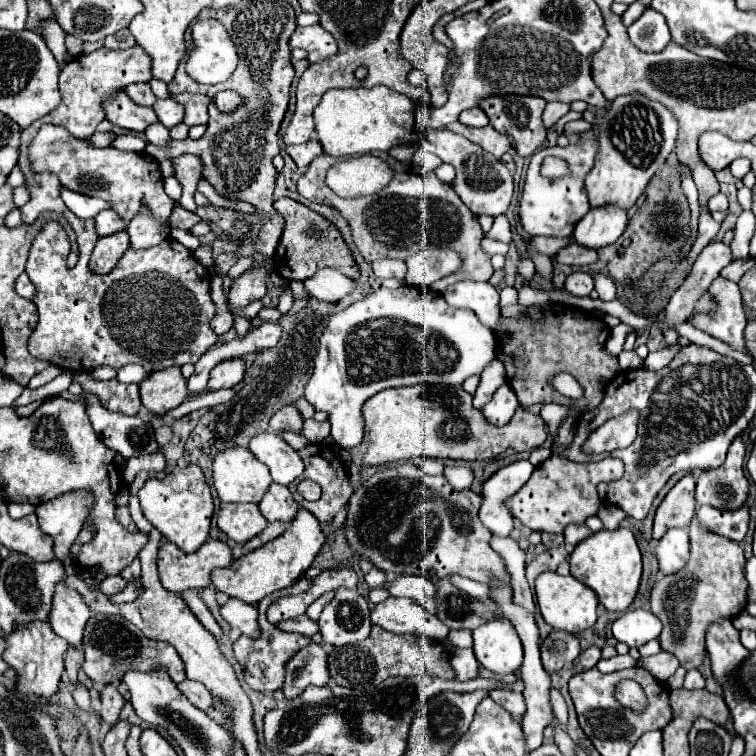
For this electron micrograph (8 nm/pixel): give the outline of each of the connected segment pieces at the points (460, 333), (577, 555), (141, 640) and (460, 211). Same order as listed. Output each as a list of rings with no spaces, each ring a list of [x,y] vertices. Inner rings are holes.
[[[402,285],[396,291],[380,287],[344,311],[328,315],[328,323],[322,331],[314,357],[314,371],[306,385],[304,397],[316,411],[320,409],[330,415],[328,421],[332,425],[334,443],[350,451],[364,439],[362,405],[368,397],[388,387],[410,387],[418,383],[458,387],[468,377],[480,375],[484,367],[494,359],[494,351],[494,333],[484,327],[472,311],[450,307],[440,293],[414,285]]]
[[[618,527],[614,531],[598,531],[586,537],[582,543],[576,545],[576,549],[570,555],[570,573],[584,585],[596,591],[600,603],[614,613],[622,613],[632,603],[640,575],[642,575],[642,559],[636,545],[636,539],[630,529]]]
[[[96,613],[88,619],[84,629],[84,673],[98,685],[118,685],[128,671],[150,671],[156,667],[164,667],[174,683],[186,679],[182,659],[170,643],[148,639],[138,627],[132,627],[120,615],[104,615]]]
[[[322,153],[316,157],[306,173],[298,179],[298,193],[310,201],[324,203],[334,207],[350,225],[352,239],[360,255],[372,263],[376,259],[406,259],[418,249],[432,249],[432,247],[446,247],[454,249],[462,255],[464,261],[464,275],[462,279],[474,281],[488,281],[492,273],[484,273],[490,267],[488,255],[480,249],[480,241],[484,237],[476,215],[460,201],[456,191],[442,183],[434,171],[420,171],[420,167],[412,167],[412,163],[394,161],[388,153],[382,159],[394,169],[394,179],[388,187],[384,187],[378,195],[358,197],[358,199],[342,199],[330,191],[324,183],[328,167],[332,167],[338,159]]]

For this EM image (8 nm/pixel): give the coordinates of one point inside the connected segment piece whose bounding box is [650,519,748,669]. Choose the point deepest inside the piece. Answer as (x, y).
(712, 586)

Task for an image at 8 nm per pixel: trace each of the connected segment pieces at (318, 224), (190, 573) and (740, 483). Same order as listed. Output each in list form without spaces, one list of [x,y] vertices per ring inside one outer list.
[[[288,197],[276,199],[274,207],[286,219],[286,227],[284,227],[280,245],[276,247],[276,253],[274,253],[274,269],[284,279],[304,281],[304,279],[312,277],[318,269],[324,269],[324,267],[332,267],[350,279],[358,279],[358,267],[356,267],[348,247],[344,245],[342,235],[328,219],[324,219],[322,215],[310,211],[306,205],[298,203],[294,199],[288,199]]]
[[[216,539],[206,541],[194,553],[184,553],[174,543],[162,543],[160,549],[158,549],[160,581],[168,591],[174,591],[174,593],[182,593],[184,589],[204,589],[204,587],[208,587],[212,583],[210,575],[212,575],[214,569],[230,567],[230,565],[232,565],[232,549],[228,547],[228,543],[216,541]]]
[[[738,437],[732,447],[728,449],[726,463],[722,467],[716,467],[712,471],[702,471],[696,481],[696,505],[716,505],[720,509],[736,509],[738,505],[744,505],[746,495],[748,495],[748,479],[744,477],[742,465],[744,465],[744,455],[746,447],[742,439]]]

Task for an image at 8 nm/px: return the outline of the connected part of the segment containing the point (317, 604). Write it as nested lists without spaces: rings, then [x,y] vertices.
[[[332,591],[330,593],[324,593],[320,599],[316,599],[308,609],[306,609],[306,615],[312,619],[312,621],[318,621],[318,617],[320,617],[320,611],[324,609],[324,605],[328,603],[328,599],[332,597]]]

